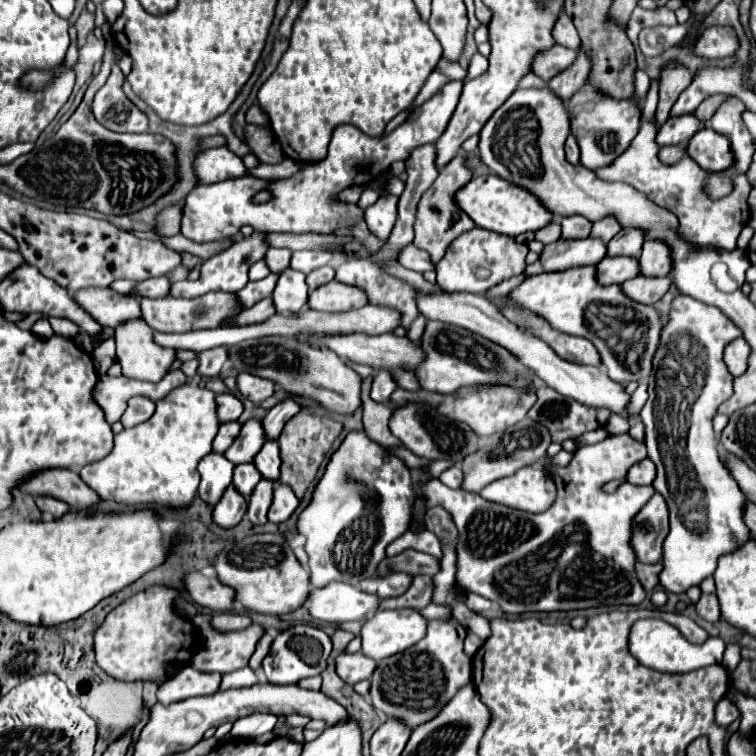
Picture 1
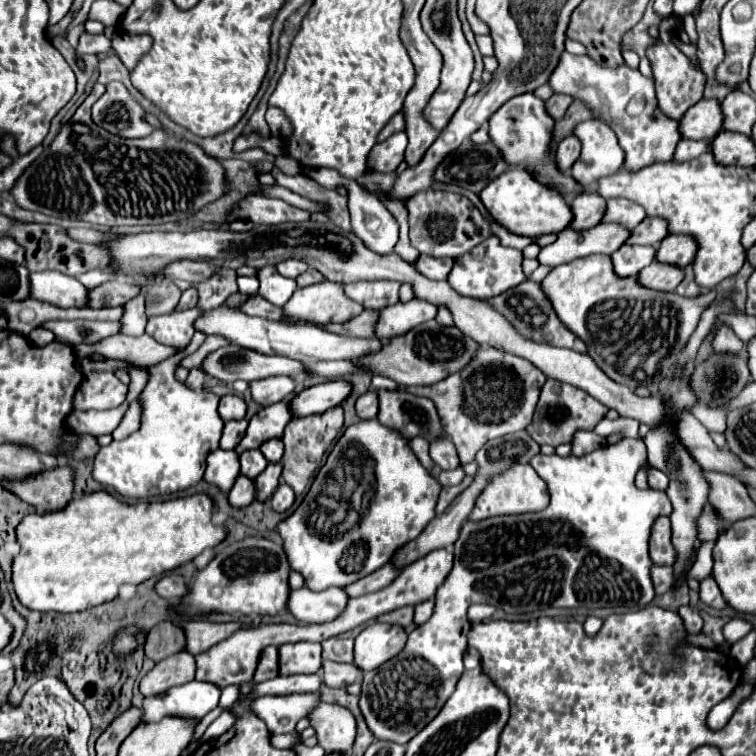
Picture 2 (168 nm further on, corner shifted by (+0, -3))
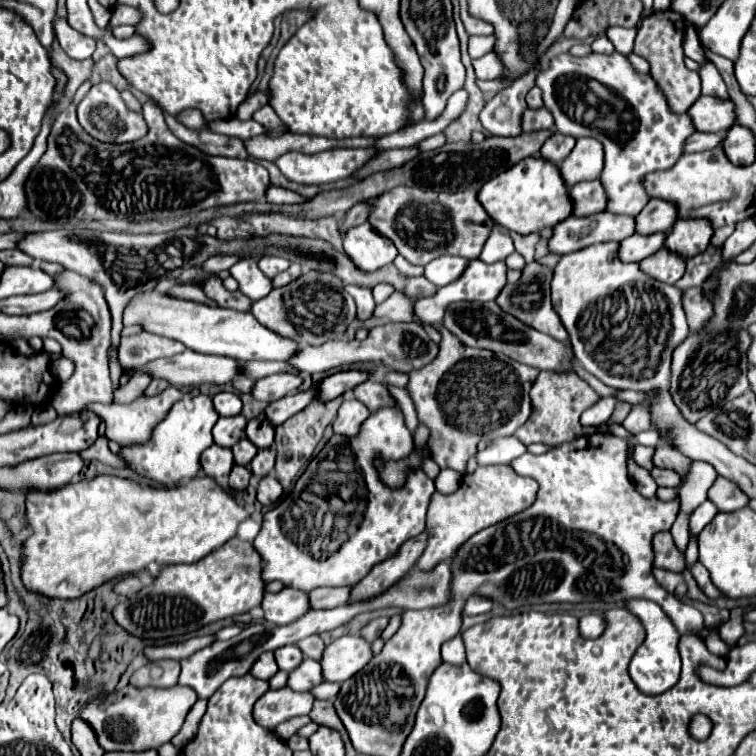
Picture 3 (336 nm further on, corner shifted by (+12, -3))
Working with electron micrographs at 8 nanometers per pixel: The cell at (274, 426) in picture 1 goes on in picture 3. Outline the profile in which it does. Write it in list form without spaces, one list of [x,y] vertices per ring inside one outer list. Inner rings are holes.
[[[358,370],[334,372],[334,374],[330,374],[330,376],[326,376],[326,378],[320,380],[320,396],[316,396],[316,400],[324,402],[324,400],[338,398],[340,394],[352,390],[354,386],[358,386],[364,380],[366,380],[366,374],[358,372]]]

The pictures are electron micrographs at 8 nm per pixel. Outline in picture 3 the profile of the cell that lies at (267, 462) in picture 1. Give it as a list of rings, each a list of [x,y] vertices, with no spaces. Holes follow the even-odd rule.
[[[256,418],[250,420],[246,426],[246,438],[256,446],[256,448],[270,448],[274,444],[274,428],[266,418]]]

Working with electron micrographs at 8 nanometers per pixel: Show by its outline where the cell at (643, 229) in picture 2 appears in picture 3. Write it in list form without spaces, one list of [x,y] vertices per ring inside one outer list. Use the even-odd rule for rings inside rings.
[[[652,198],[644,206],[640,216],[636,216],[636,232],[642,236],[656,234],[656,232],[666,234],[672,228],[674,220],[676,220],[676,206],[666,200]]]

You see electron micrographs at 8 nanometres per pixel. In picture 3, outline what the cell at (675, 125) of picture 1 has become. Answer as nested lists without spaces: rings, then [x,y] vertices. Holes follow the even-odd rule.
[[[700,96],[692,108],[688,108],[692,124],[698,132],[726,132],[734,122],[734,104],[732,100],[720,100],[714,96]]]

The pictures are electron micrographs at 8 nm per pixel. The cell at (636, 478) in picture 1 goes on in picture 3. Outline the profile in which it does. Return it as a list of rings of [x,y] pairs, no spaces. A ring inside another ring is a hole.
[[[652,468],[650,476],[658,486],[680,486],[680,476],[672,470],[662,470],[662,468]]]

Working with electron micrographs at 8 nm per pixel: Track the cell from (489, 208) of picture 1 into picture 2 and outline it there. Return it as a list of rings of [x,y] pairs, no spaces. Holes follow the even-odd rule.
[[[514,166],[502,176],[498,176],[496,180],[492,180],[492,184],[488,184],[482,190],[480,198],[486,210],[492,214],[492,218],[518,236],[538,238],[552,232],[558,234],[560,230],[568,228],[572,222],[572,210],[566,198],[556,188],[546,188],[544,184],[540,184],[534,178],[534,174],[524,168]]]

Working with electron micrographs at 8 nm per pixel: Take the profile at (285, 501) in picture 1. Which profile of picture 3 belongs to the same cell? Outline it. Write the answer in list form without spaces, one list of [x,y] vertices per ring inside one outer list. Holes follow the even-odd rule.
[[[268,474],[266,478],[260,480],[258,484],[258,502],[264,506],[274,504],[278,498],[282,496],[282,486],[280,482],[274,478],[274,474]]]

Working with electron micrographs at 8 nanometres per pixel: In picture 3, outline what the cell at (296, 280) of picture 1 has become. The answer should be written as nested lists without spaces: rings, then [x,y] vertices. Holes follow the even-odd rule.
[[[240,260],[230,268],[230,274],[240,284],[240,292],[246,294],[252,302],[268,296],[272,290],[272,282],[262,274],[254,260]]]

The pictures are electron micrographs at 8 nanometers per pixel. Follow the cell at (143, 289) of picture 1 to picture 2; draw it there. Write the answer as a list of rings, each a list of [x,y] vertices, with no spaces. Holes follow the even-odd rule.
[[[124,280],[104,282],[92,290],[88,290],[88,308],[104,308],[104,306],[120,306],[126,304],[132,296],[140,294],[140,286]]]

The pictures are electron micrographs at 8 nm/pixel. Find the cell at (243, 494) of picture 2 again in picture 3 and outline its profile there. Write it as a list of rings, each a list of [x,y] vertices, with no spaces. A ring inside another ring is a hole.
[[[234,466],[232,472],[230,472],[230,478],[228,478],[228,484],[234,490],[242,490],[242,488],[248,486],[250,476],[252,474],[250,474],[250,468],[248,466]]]

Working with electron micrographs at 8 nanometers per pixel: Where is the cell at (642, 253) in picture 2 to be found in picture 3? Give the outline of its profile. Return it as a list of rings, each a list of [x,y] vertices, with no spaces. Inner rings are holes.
[[[632,234],[628,240],[620,242],[618,256],[624,262],[640,262],[646,256],[658,252],[664,244],[664,238],[666,238],[666,234],[650,234],[650,236]]]

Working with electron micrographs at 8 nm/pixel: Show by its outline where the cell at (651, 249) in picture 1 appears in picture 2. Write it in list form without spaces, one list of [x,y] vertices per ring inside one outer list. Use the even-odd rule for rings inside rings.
[[[670,234],[662,240],[662,244],[656,252],[656,260],[684,268],[684,266],[692,264],[696,250],[698,250],[698,244],[696,244],[694,236],[690,236],[690,234]]]

